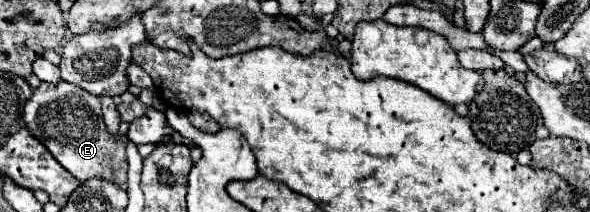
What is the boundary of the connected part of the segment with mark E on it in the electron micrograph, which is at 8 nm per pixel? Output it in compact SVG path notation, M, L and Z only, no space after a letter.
M60 81L58 85L42 83L24 105L24 121L30 133L36 135L54 155L54 159L64 169L68 169L80 183L86 183L92 177L104 177L116 183L118 187L126 189L124 185L128 181L126 175L128 139L124 135L118 137L108 133L102 121L100 101L96 95L90 95L82 87L70 85L66 81Z

